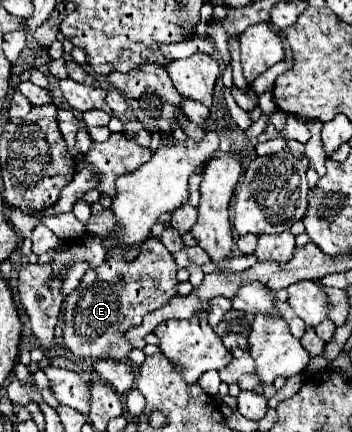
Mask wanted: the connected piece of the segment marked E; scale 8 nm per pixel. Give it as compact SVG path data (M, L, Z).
M156 238L142 242L140 254L134 260L126 260L124 248L110 248L106 260L94 270L88 270L78 288L64 298L66 324L62 338L66 348L80 358L112 358L126 362L132 350L126 332L140 326L148 312L164 306L176 294L176 272L174 256Z

